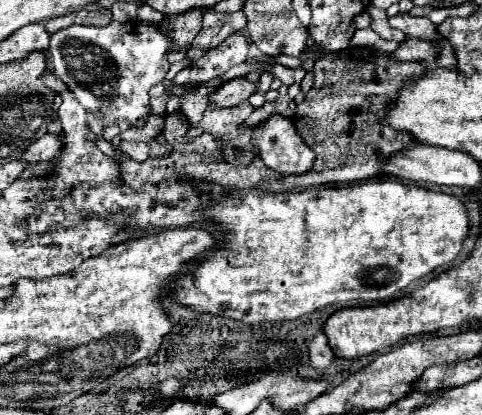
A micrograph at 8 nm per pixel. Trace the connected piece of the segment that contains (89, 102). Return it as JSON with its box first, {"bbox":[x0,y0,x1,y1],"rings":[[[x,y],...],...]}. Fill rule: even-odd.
{"bbox":[49,21,171,127],"rings":[[[111,21],[105,27],[71,25],[53,33],[49,45],[49,57],[55,77],[67,85],[67,89],[89,113],[101,119],[101,125],[111,127],[117,125],[119,119],[125,119],[131,123],[131,127],[135,125],[143,127],[149,117],[149,89],[157,85],[169,71],[167,63],[169,47],[171,45],[165,39],[165,35],[153,25],[145,25],[141,21],[125,21],[125,23]]]}

